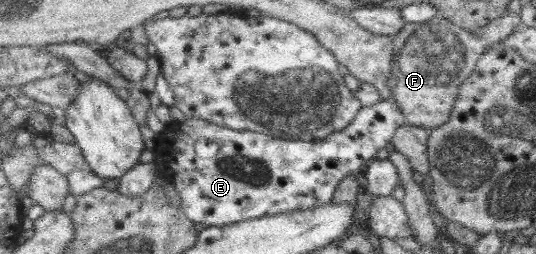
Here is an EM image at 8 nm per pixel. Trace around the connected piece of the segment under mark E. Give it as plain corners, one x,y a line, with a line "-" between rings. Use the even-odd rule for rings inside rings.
394,99
380,100
371,106
362,106
354,121
345,130
336,131
326,139
302,141
274,139
264,133
235,130
210,120
185,117
182,122
171,122
165,130
155,136
156,165
160,177
171,182
181,198
180,209
191,220
207,226
225,226
245,222
249,219
288,213
302,209
316,209
330,203
341,181
356,171
364,171
365,166
376,157
378,151
391,146
395,131
408,123
400,104
-
203,137
220,146
212,158
200,158
196,153
196,141

